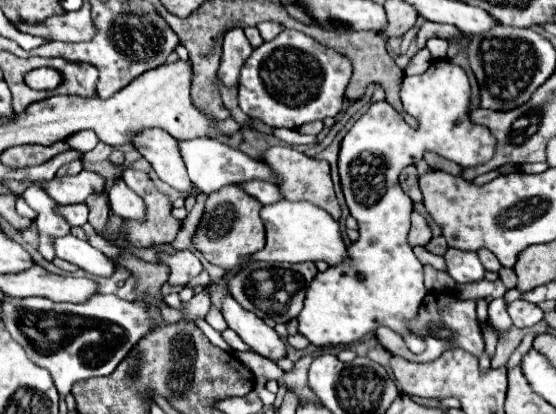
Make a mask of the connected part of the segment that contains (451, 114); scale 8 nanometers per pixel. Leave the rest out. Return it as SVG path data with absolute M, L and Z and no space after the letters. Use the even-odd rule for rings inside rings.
M434 60L424 74L404 76L402 104L420 122L416 130L382 100L374 102L342 140L338 174L350 214L358 220L360 238L358 248L348 248L350 260L318 272L306 292L304 308L298 314L298 332L318 348L352 344L376 328L388 326L404 336L412 352L424 352L424 338L410 330L410 322L418 316L428 292L422 282L422 264L406 240L414 202L402 192L398 176L408 164L420 162L424 152L434 152L464 168L486 164L496 154L492 132L468 120L470 82L464 68L450 60ZM358 274L364 278L358 278Z

